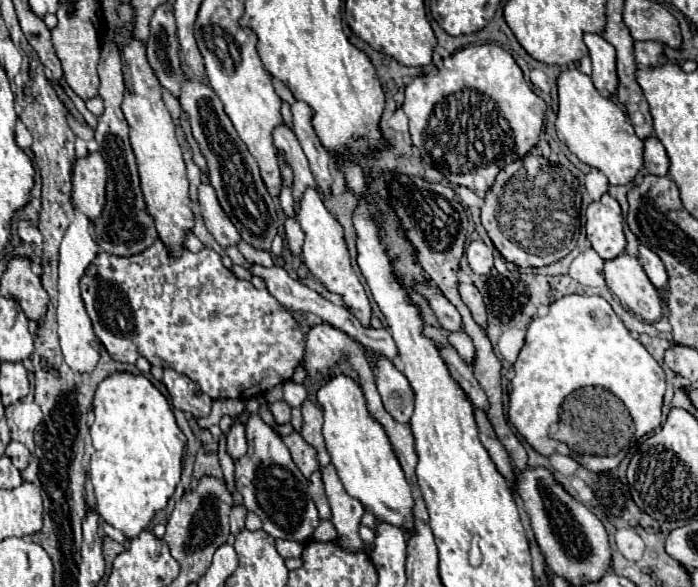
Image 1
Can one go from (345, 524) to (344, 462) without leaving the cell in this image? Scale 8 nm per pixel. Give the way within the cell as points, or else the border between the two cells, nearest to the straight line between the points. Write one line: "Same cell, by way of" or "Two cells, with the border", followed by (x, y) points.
Two cells, with the border (332, 463), (346, 491), (352, 497), (358, 499), (365, 508)

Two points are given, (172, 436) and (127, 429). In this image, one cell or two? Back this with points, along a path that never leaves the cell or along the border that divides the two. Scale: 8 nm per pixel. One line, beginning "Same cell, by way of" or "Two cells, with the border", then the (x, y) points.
Same cell, by way of (156, 439)

